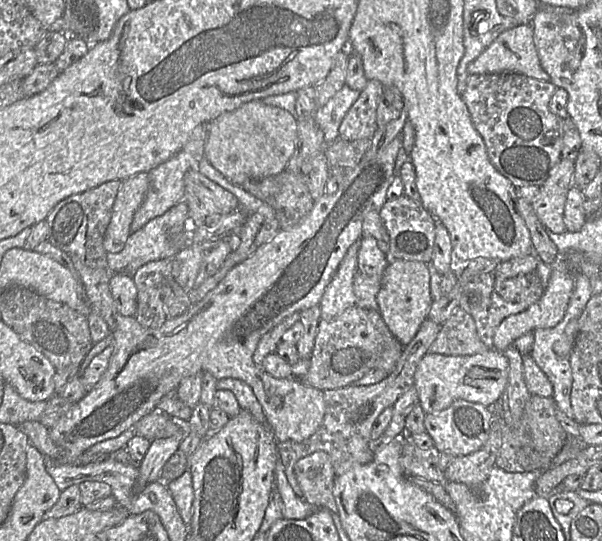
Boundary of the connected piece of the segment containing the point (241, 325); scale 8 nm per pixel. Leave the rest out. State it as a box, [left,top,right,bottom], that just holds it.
[49,133,403,463]

